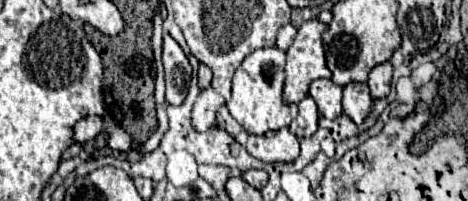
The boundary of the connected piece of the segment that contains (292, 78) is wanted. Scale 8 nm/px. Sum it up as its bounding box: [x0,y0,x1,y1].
[284,18,330,102]

